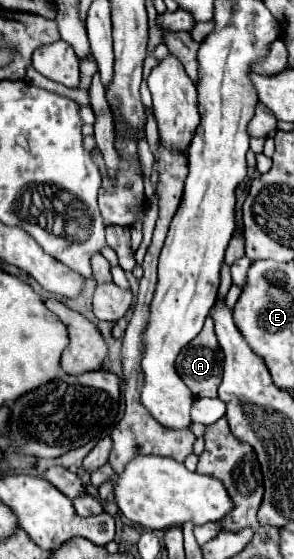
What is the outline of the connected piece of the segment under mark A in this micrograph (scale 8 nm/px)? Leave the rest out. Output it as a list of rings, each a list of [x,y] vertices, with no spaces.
[[[205,319],[203,331],[181,349],[177,373],[195,397],[217,397],[221,383],[221,349],[213,331],[213,319]]]

